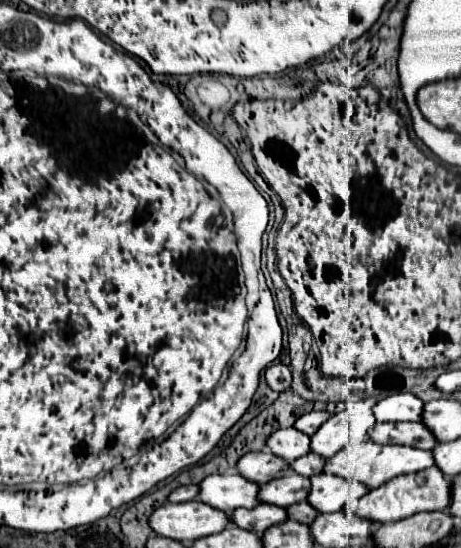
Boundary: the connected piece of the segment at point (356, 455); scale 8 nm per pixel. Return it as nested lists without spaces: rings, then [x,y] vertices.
[[[362,443],[358,447],[344,447],[340,453],[326,459],[324,473],[338,475],[338,477],[342,477],[346,481],[358,481],[358,483],[366,485],[368,489],[376,489],[376,487],[380,487],[382,483],[390,481],[392,477],[396,477],[400,473],[416,473],[416,471],[422,471],[422,469],[432,467],[432,465],[434,465],[432,453],[424,451],[424,449],[404,447],[404,445]]]

